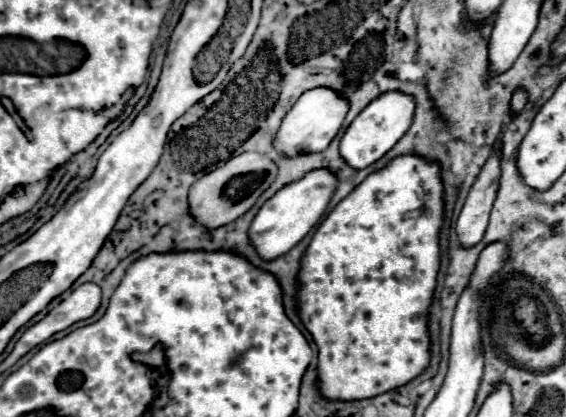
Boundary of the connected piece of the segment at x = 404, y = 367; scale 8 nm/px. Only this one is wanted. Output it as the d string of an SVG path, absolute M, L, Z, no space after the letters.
M402 155L392 159L382 171L372 173L366 177L346 199L342 199L328 217L316 229L306 253L300 261L300 271L296 277L298 283L298 315L308 333L312 335L318 347L318 391L326 395L330 401L356 401L356 399L370 399L382 395L390 389L402 387L414 377L418 377L430 361L430 339L428 339L428 307L436 287L436 275L440 267L440 247L438 247L438 233L442 227L442 179L440 169L436 163L428 163L416 155Z

